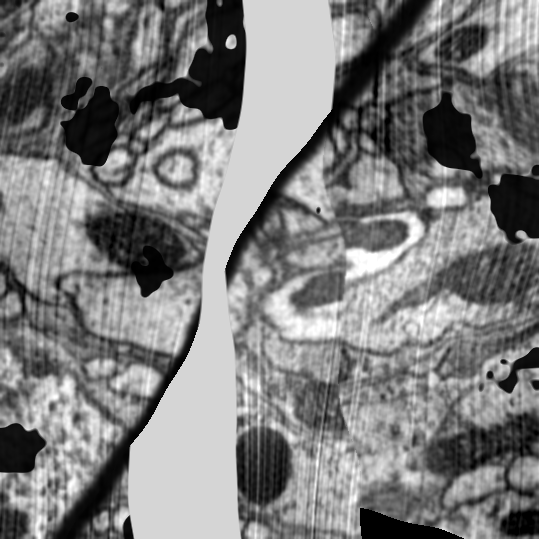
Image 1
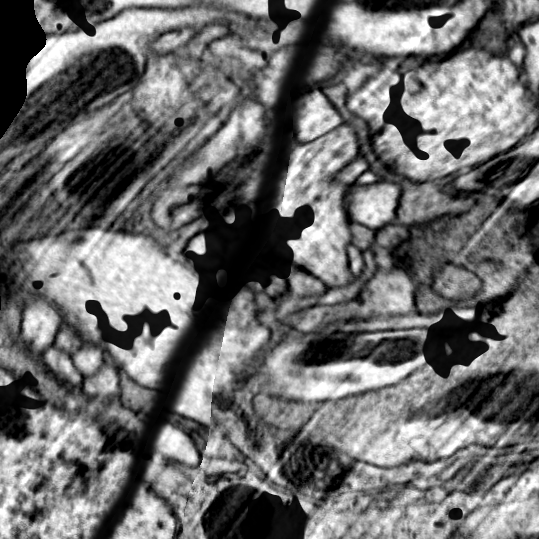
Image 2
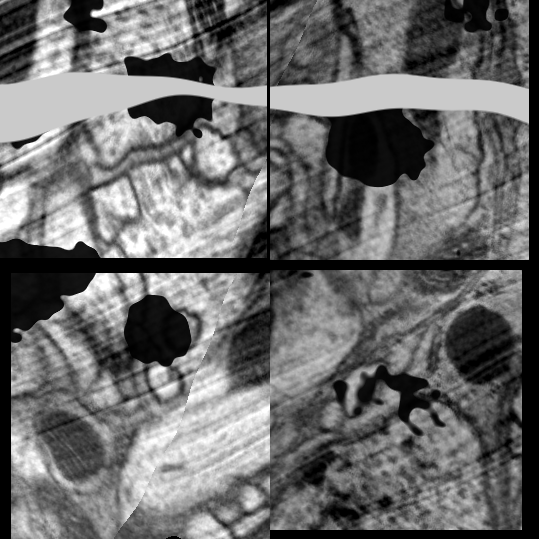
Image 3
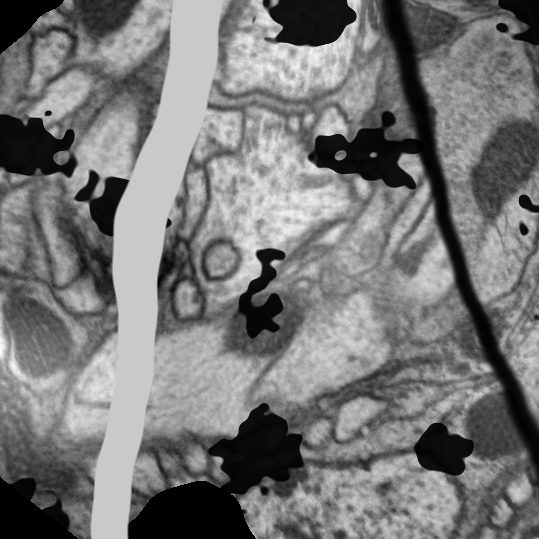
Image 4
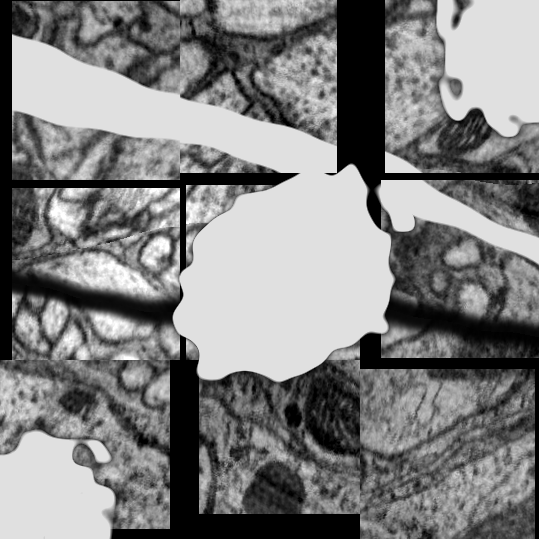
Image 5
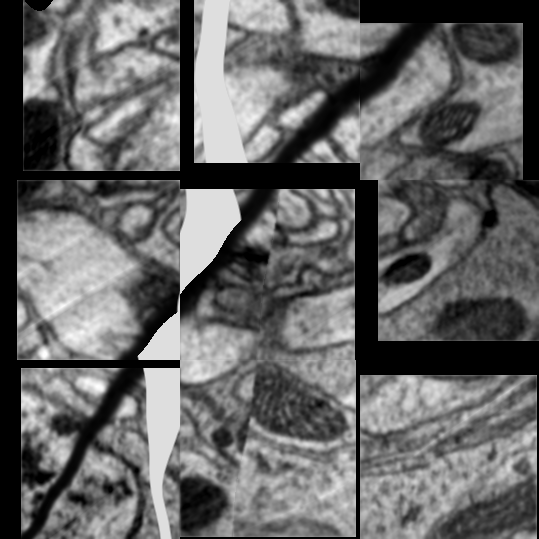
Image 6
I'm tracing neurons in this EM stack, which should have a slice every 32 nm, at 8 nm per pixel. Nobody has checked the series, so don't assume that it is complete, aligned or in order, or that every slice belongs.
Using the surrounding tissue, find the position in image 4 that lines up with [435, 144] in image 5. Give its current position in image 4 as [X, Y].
[373, 31]

